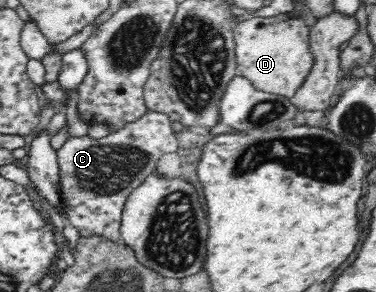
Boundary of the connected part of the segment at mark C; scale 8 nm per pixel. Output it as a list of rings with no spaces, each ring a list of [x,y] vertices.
[[[148,110],[139,120],[126,124],[117,132],[107,134],[100,139],[89,136],[69,137],[57,153],[59,163],[58,176],[61,178],[61,189],[65,216],[78,231],[80,238],[100,237],[110,242],[121,243],[120,225],[124,201],[152,173],[156,162],[165,153],[176,152],[178,140],[170,124],[171,117],[163,111]]]

